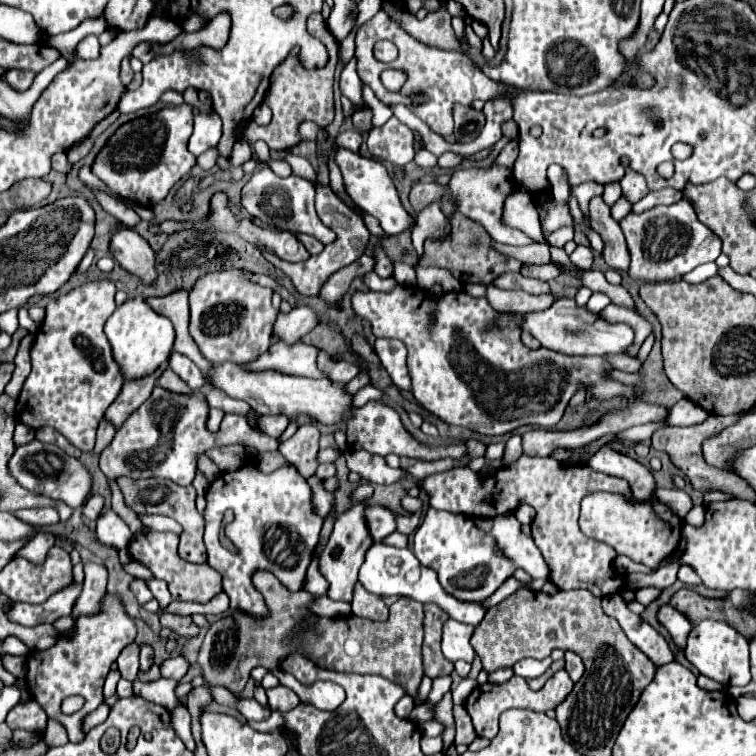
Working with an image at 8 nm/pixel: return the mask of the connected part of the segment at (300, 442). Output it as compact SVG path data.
M308 422L308 424L302 424L290 440L280 444L280 452L286 456L286 460L298 466L298 472L304 478L310 478L318 468L316 464L318 438L320 438L318 428L312 422Z

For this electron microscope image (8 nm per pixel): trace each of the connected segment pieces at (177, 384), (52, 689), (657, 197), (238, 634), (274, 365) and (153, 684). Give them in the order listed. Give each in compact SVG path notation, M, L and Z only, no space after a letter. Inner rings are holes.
M164 368L160 380L158 380L158 386L166 388L166 390L172 390L172 392L190 392L188 384L184 384L184 380L180 380L170 368Z
M106 594L102 602L102 612L96 616L80 616L76 620L76 628L78 632L74 636L60 636L56 646L48 650L34 650L26 660L26 682L30 696L44 708L48 718L58 720L66 728L68 740L74 744L82 742L86 736L82 726L84 718L104 702L102 686L110 664L118 658L122 648L136 638L136 626L132 618L124 614L120 600L110 594ZM72 694L84 696L86 704L82 710L66 716L60 712L60 702Z
M658 190L658 192L650 192L646 198L642 198L640 202L636 202L636 204L632 204L632 212L634 214L638 214L638 212L644 212L644 210L650 210L652 206L656 206L656 204L672 204L672 202L678 202L682 198L682 192L678 192L678 190Z
M256 572L254 574L254 586L262 592L268 614L264 618L254 618L246 612L234 612L230 610L226 616L218 616L210 628L206 630L204 642L200 646L200 670L202 670L202 678L204 684L200 686L200 712L204 712L204 708L208 704L214 702L212 698L212 688L214 686L222 686L226 690L230 690L236 698L238 692L244 690L244 684L250 678L250 670L254 666L278 666L280 660L284 660L286 656L290 656L292 652L300 652L304 654L304 658L312 660L316 666L320 668L328 668L328 670L336 670L336 672L354 672L354 674L376 674L376 676L384 676L396 684L400 684L406 692L406 696L410 696L412 700L416 700L418 688L420 688L420 680L424 676L422 670L422 640L424 640L424 606L412 598L398 598L392 606L390 606L390 616L386 622L378 622L378 620L368 620L368 618L360 618L356 614L348 614L348 616L334 616L334 618L324 618L324 616L316 616L308 610L308 606L312 604L314 596L310 592L288 592L288 588L284 588L284 584L280 584L280 580L270 574L270 572ZM310 616L316 616L316 624L308 626L302 632L294 632L294 628L298 624L302 624L304 620L308 620Z
M274 342L270 344L268 352L260 354L256 362L246 364L246 368L252 368L252 372L276 370L276 372L288 372L296 376L322 378L324 374L316 368L316 354L318 354L318 348L304 342L298 342L294 346Z
M158 678L158 680L134 680L134 694L142 696L154 704L163 706L168 711L172 711L179 703L187 707L185 697L179 697L174 694L174 686L176 680L166 680L166 678Z

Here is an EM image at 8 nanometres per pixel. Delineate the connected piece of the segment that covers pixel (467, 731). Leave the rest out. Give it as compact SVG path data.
M454 706L453 716L456 720L456 744L470 744L476 738L476 730L464 706Z

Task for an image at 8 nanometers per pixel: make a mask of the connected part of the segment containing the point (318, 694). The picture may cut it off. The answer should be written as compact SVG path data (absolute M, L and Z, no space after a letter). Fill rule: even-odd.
M272 668L272 674L288 688L292 688L302 702L314 704L319 710L336 710L344 700L344 690L334 682L316 682L312 686L300 684L294 676L284 672L282 668Z

